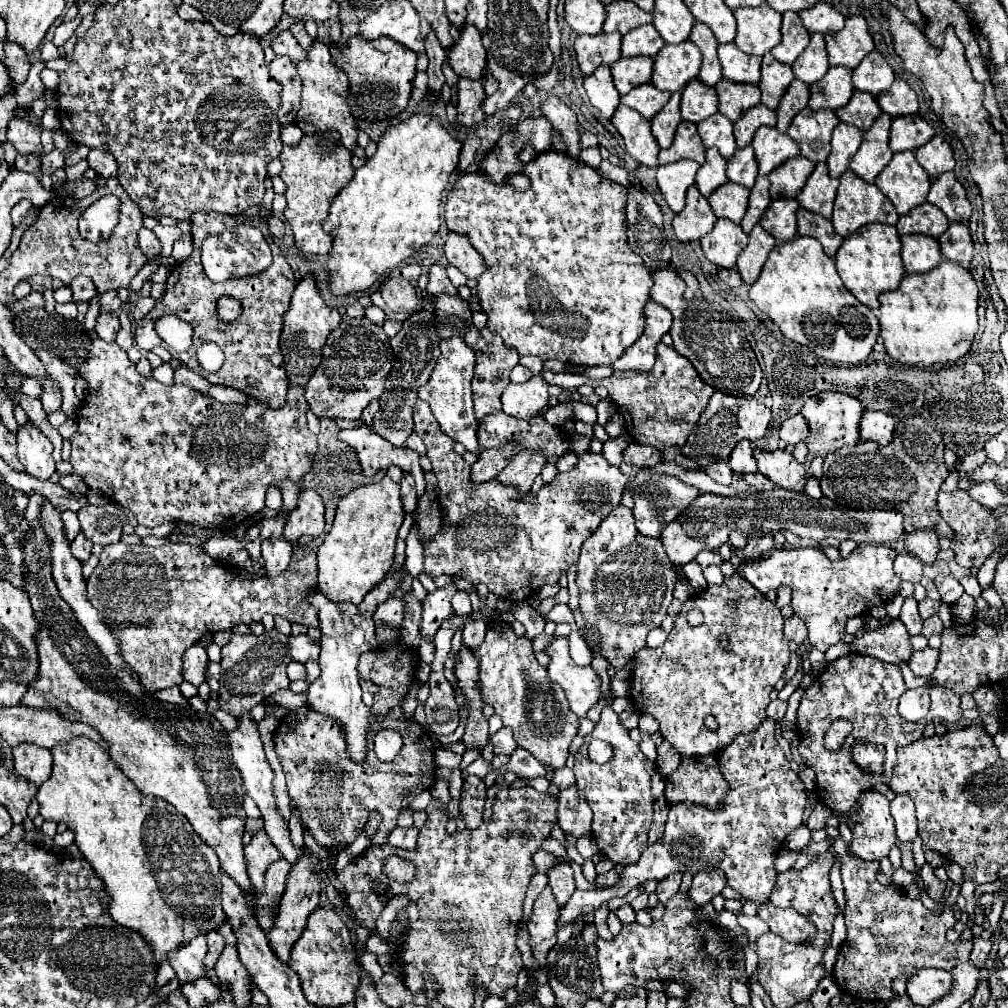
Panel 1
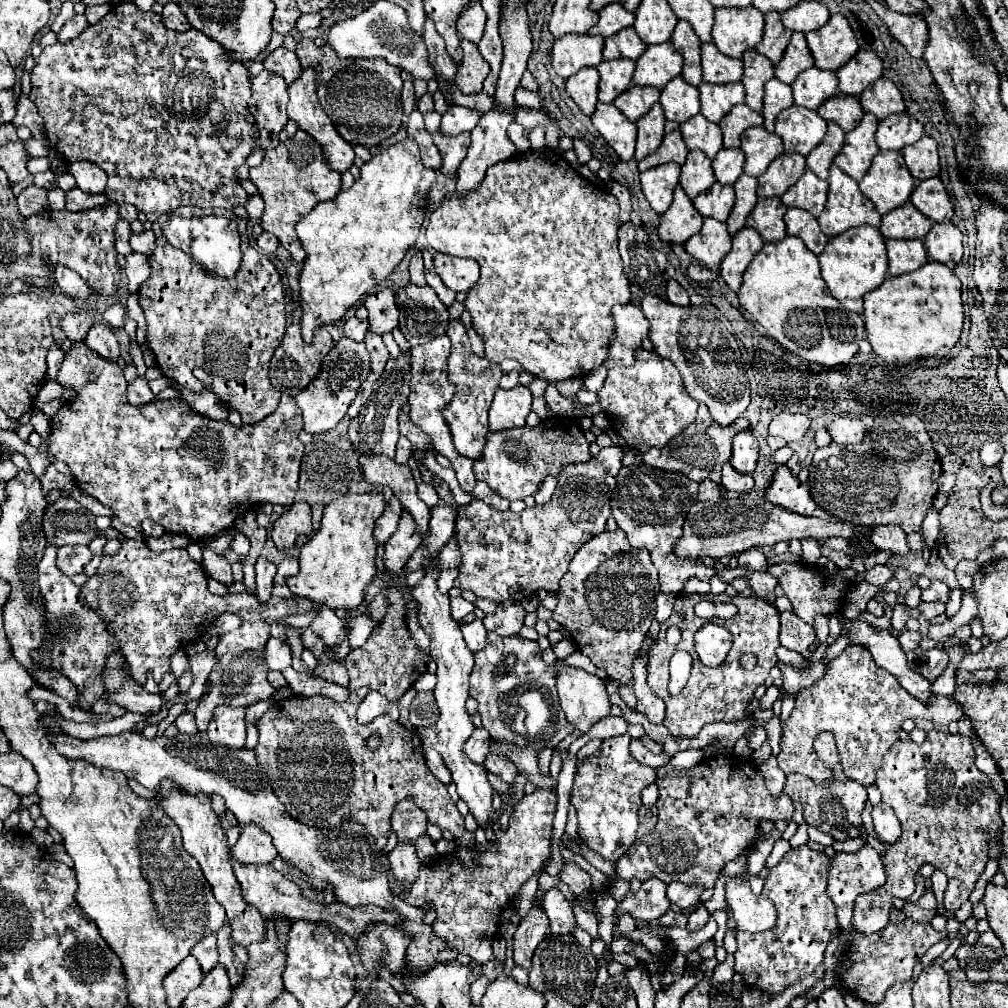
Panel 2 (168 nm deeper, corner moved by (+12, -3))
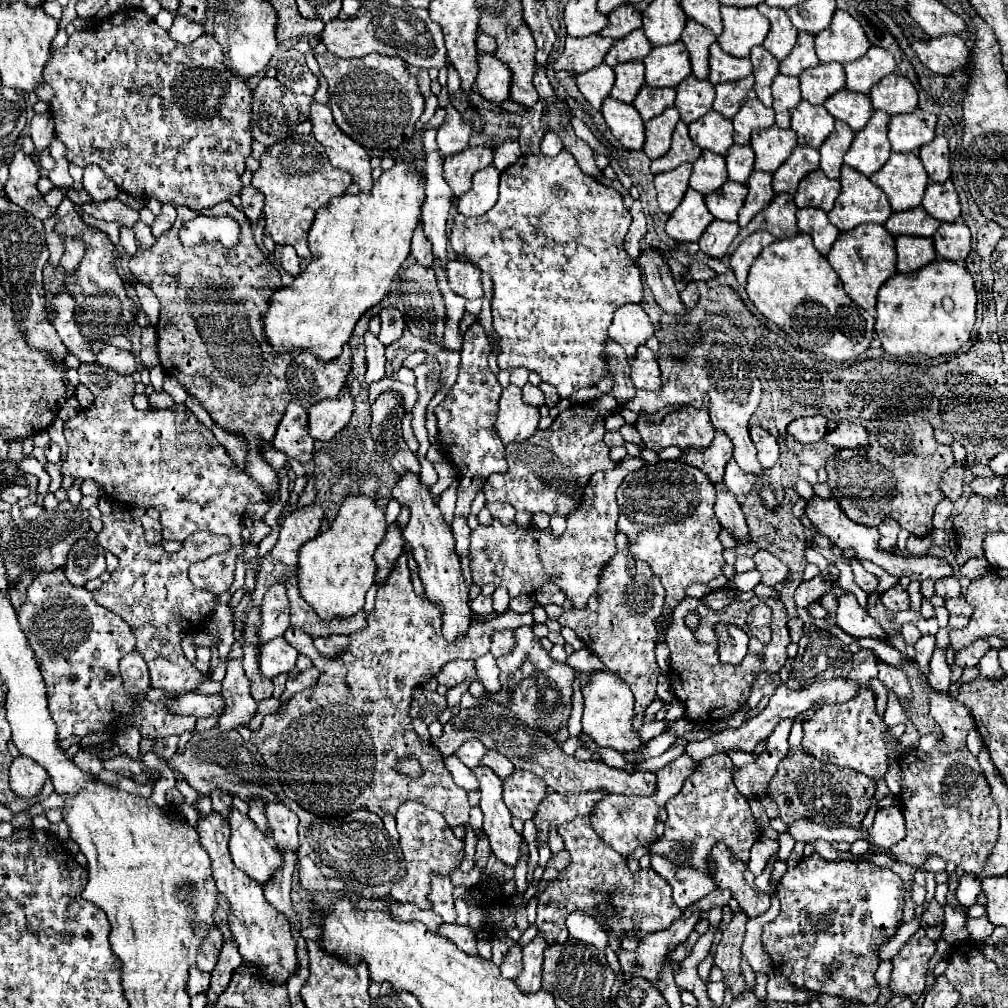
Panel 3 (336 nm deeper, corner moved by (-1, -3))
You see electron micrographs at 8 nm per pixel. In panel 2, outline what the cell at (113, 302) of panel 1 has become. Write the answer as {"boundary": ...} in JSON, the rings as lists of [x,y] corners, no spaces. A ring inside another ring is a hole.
{"boundary":[[[80,310],[76,314],[66,314],[62,316],[60,320],[60,328],[64,332],[64,336],[70,340],[70,342],[82,342],[86,338],[86,332],[90,330],[92,326],[92,318],[94,318],[96,310]]]}

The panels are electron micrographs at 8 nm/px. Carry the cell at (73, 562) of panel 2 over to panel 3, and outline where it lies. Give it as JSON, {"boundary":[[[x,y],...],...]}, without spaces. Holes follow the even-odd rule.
{"boundary":[[[79,540],[65,564],[65,576],[71,584],[83,586],[85,582],[99,578],[105,572],[105,550],[99,546],[97,540]]]}

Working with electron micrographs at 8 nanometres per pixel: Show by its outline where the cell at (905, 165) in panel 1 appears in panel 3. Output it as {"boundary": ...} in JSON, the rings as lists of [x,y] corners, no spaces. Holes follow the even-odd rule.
{"boundary":[[[893,154],[887,164],[869,178],[879,186],[893,208],[893,212],[909,210],[921,204],[929,176],[917,154]]]}

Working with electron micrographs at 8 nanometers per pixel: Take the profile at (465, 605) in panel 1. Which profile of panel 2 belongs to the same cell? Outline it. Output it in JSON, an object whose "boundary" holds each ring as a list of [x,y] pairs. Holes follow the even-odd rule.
{"boundary":[[[462,596],[450,598],[450,602],[452,602],[452,616],[454,616],[456,620],[462,620],[464,616],[468,616],[468,614],[472,614],[472,612],[476,610],[476,606],[474,606],[472,602],[464,600]]]}

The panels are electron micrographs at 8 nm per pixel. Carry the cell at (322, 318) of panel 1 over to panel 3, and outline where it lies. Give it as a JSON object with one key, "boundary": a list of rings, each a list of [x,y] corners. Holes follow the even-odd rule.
{"boundary":[[[345,346],[343,354],[335,360],[315,360],[311,352],[301,352],[287,368],[287,386],[293,402],[311,408],[315,402],[335,398],[343,388],[351,370],[351,348]]]}

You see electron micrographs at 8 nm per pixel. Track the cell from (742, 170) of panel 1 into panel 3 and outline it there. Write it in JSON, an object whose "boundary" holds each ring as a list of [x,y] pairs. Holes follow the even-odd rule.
{"boundary":[[[733,144],[729,148],[729,154],[727,154],[725,160],[727,160],[729,180],[745,184],[749,180],[751,172],[753,172],[753,162],[755,162],[751,146],[737,146],[737,144]]]}

